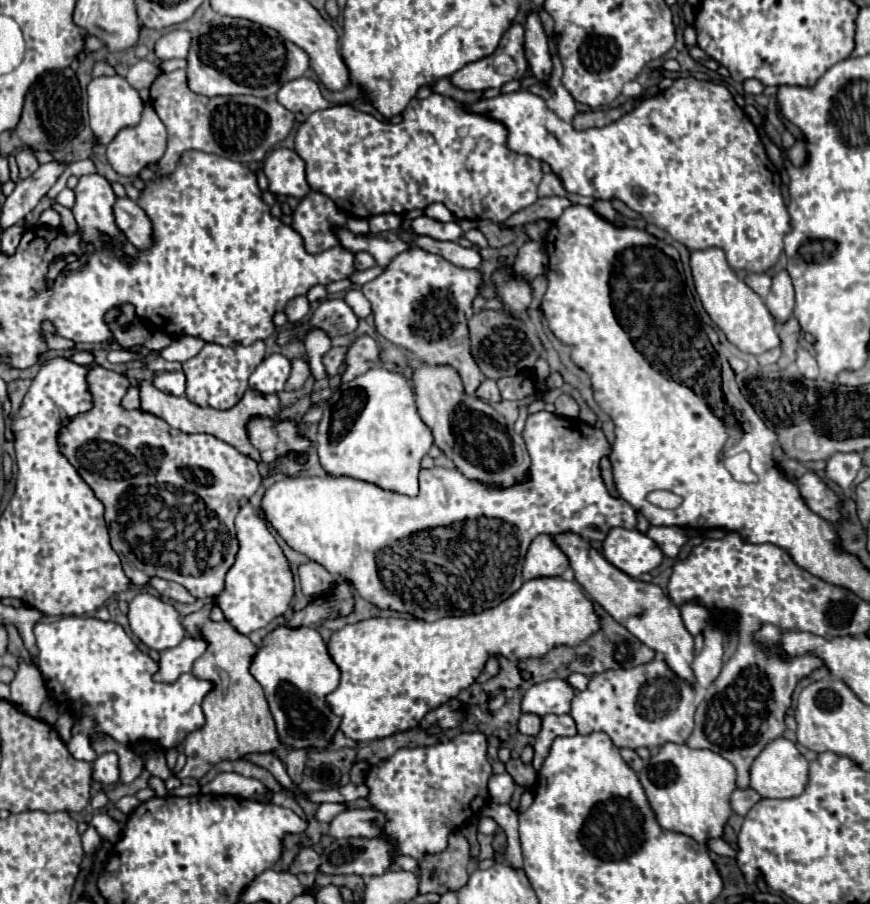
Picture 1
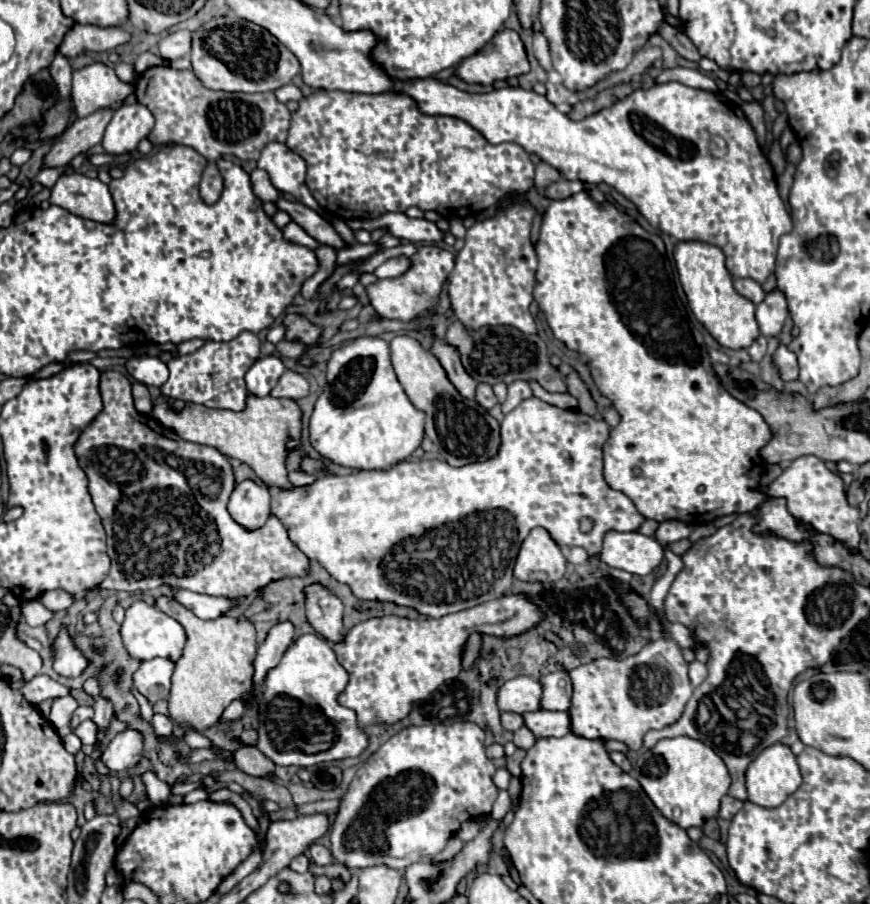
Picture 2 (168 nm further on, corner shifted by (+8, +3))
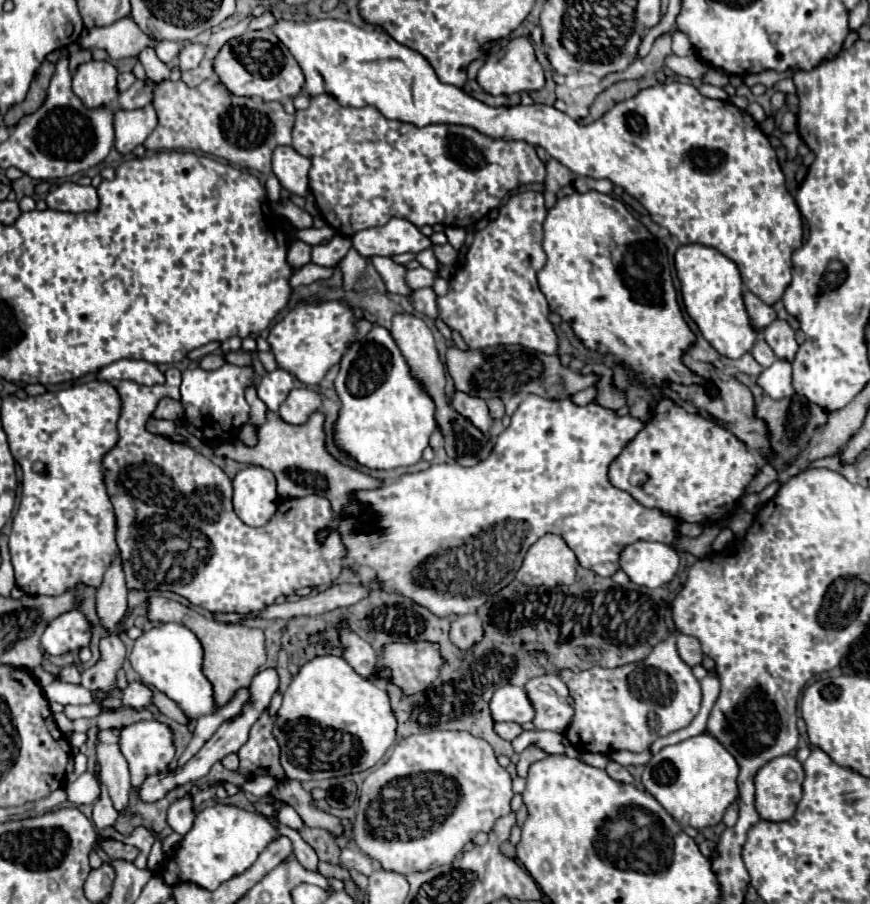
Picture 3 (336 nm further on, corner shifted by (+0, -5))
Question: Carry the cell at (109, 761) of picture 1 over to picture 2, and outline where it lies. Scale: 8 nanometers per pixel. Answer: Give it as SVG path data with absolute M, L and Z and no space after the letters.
M124 728L120 734L112 738L102 754L102 762L110 772L124 772L142 760L144 752L144 736L138 730Z

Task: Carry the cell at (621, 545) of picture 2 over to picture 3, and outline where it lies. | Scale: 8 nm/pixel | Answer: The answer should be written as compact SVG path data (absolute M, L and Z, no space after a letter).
M634 542L620 552L620 568L628 574L634 584L646 588L658 588L668 584L676 570L680 558L678 552L660 542Z

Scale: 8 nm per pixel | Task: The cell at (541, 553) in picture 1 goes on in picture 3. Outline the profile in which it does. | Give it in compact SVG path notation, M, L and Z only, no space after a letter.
M556 534L542 536L524 556L516 580L526 586L560 586L572 584L578 560L566 542Z

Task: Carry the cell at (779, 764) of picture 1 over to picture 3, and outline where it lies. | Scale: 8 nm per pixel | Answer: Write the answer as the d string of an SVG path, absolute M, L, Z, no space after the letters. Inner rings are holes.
M778 756L758 770L756 784L756 810L762 820L782 822L790 820L798 796L796 790L804 782L802 764L794 756ZM796 772L798 780L788 780L788 774Z

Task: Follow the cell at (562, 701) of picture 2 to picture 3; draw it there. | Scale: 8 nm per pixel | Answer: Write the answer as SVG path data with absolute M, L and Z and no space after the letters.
M538 676L524 688L530 694L530 702L534 702L534 726L538 730L564 732L574 718L574 700L560 676Z

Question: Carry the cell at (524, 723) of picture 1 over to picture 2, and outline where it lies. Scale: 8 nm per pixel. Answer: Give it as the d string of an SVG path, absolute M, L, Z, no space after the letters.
M502 712L502 714L500 714L500 720L502 720L502 726L504 726L506 730L510 730L510 732L518 730L520 726L524 726L524 720L522 720L522 716L520 716L520 714Z

